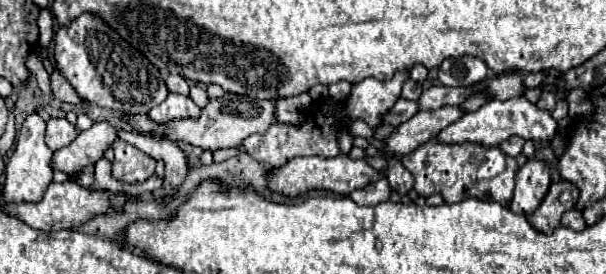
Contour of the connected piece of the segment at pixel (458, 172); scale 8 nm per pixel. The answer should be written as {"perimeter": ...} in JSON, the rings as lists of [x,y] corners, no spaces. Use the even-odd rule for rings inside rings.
{"perimeter":[[[434,139],[417,148],[414,152],[405,155],[401,160],[402,164],[413,173],[415,177],[414,190],[429,197],[433,193],[441,193],[445,203],[459,203],[463,199],[469,197],[477,197],[477,199],[487,199],[487,201],[497,201],[501,205],[507,205],[513,197],[513,189],[515,189],[515,175],[513,169],[517,173],[517,163],[513,157],[507,157],[507,167],[501,175],[493,177],[493,179],[477,179],[477,165],[473,165],[469,161],[469,157],[473,153],[481,155],[483,149],[477,145],[463,144],[442,144],[437,143]]]}

